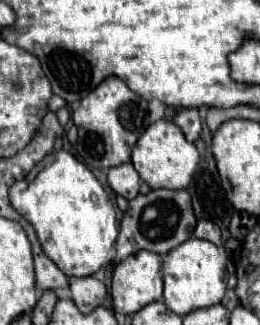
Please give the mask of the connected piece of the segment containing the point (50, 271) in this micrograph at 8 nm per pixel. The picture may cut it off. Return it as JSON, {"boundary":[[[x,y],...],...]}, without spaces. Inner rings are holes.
{"boundary":[[[31,225],[25,227],[27,231],[27,237],[31,241],[31,247],[33,247],[33,259],[35,259],[35,285],[37,287],[51,287],[51,289],[57,289],[57,285],[61,287],[67,287],[67,277],[61,273],[61,279],[57,275],[57,265],[43,253],[39,241],[37,241],[37,235],[33,231]],[[55,281],[61,281],[61,283],[55,283]]]}

